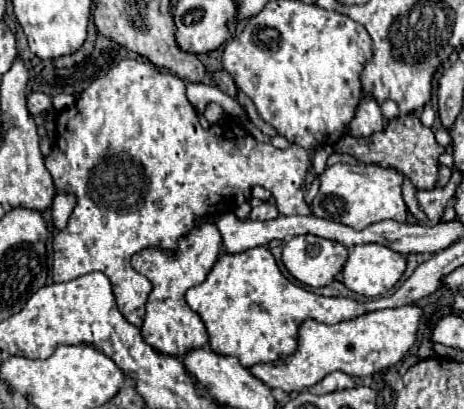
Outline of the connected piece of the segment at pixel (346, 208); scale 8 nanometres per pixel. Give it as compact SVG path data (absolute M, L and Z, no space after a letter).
M334 163L324 169L320 179L320 191L312 201L312 215L330 219L336 223L344 223L352 229L364 229L372 223L394 219L406 223L408 209L402 199L402 181L404 175L394 167L382 165L348 165L348 163Z

